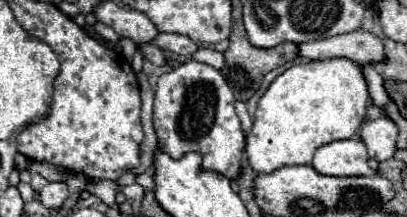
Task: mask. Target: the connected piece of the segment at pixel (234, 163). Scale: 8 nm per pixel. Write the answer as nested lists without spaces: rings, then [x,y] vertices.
[[[189,61],[179,69],[161,75],[155,91],[153,111],[159,147],[173,159],[179,159],[189,151],[199,151],[203,155],[203,169],[211,169],[227,179],[235,179],[241,169],[245,135],[233,103],[233,91],[223,75],[205,63]]]

